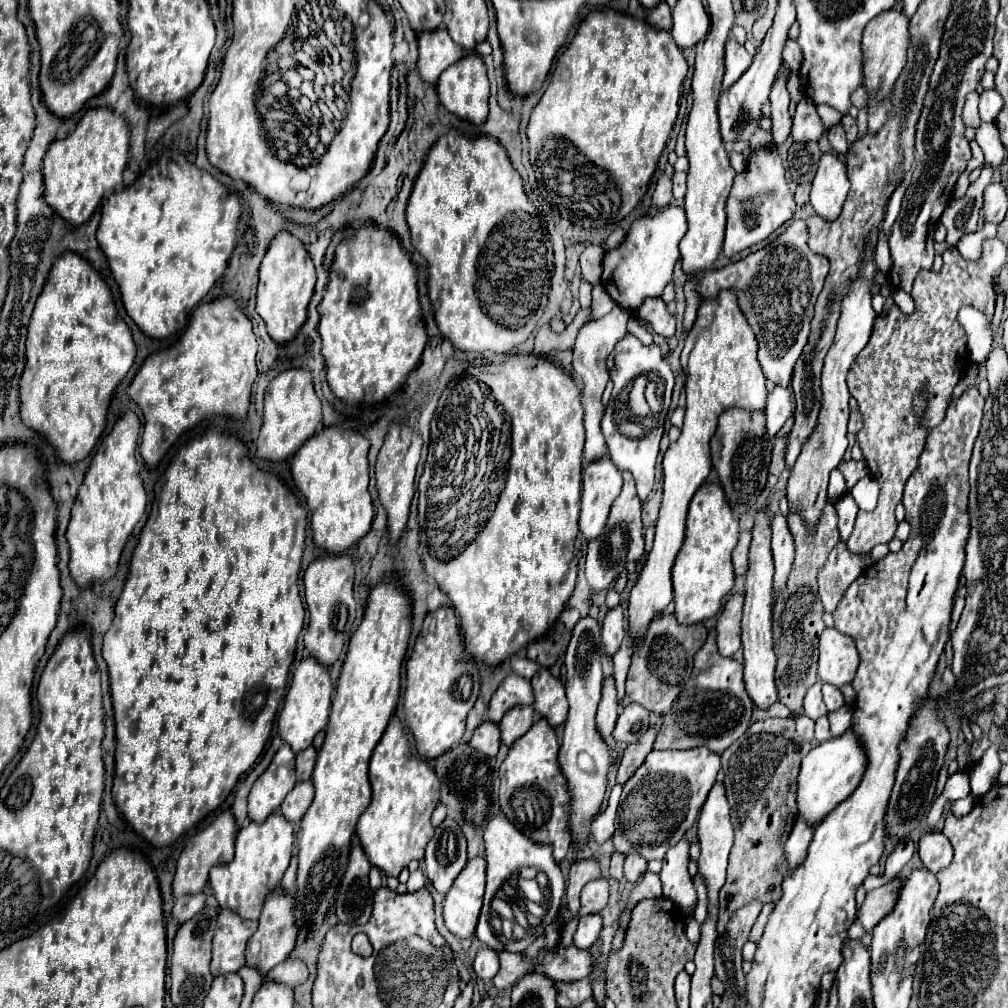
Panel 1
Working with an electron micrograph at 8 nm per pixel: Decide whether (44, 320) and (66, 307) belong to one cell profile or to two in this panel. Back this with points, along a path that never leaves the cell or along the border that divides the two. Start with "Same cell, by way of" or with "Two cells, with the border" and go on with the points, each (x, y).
Same cell, by way of (51, 308)

